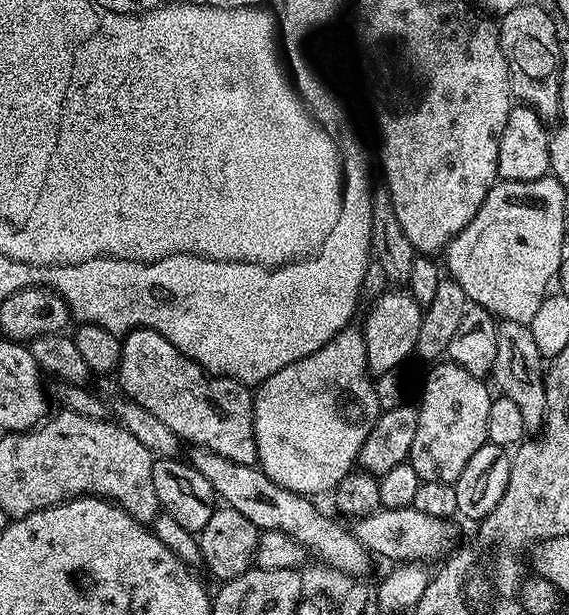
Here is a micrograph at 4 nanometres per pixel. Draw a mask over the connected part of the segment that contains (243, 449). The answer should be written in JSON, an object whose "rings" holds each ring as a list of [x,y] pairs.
{"rings":[[[129,330],[120,344],[120,386],[146,412],[158,416],[185,443],[226,456],[238,464],[256,466],[252,423],[253,391],[233,378],[218,378],[192,362],[170,340],[153,330]]]}

